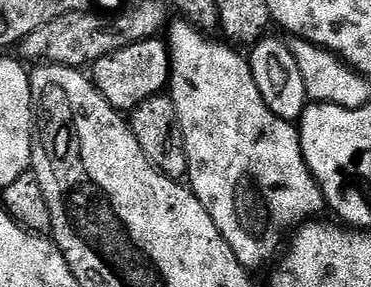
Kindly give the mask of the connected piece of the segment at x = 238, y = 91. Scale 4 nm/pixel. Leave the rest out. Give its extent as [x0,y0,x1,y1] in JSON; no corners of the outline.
[167,18,326,270]

